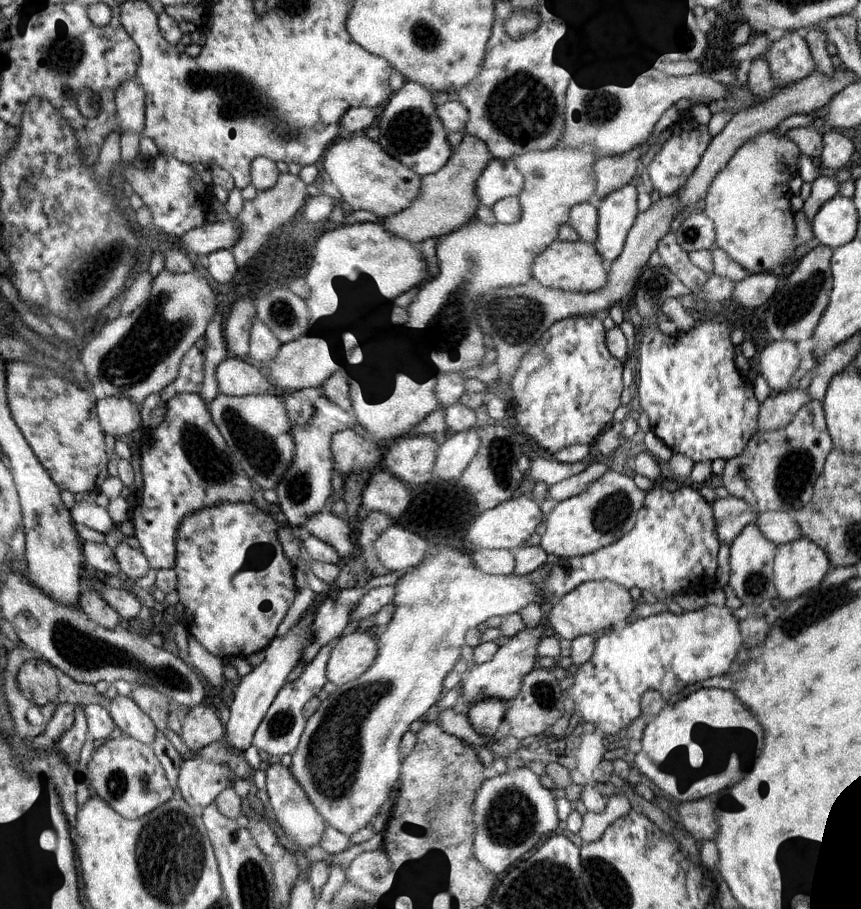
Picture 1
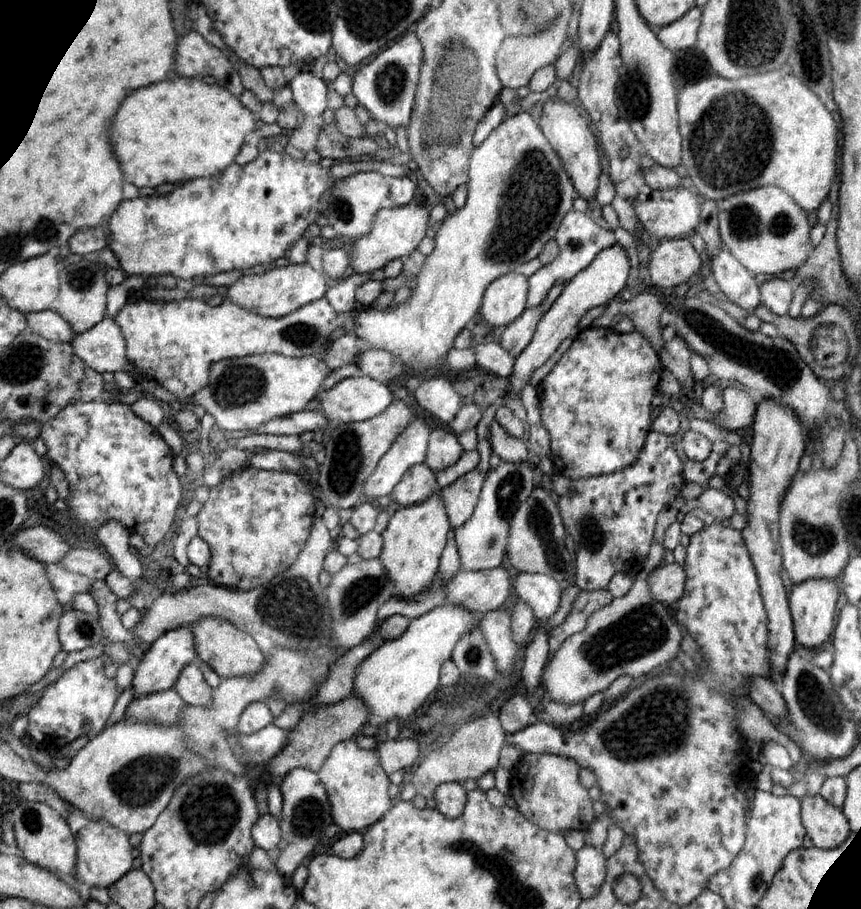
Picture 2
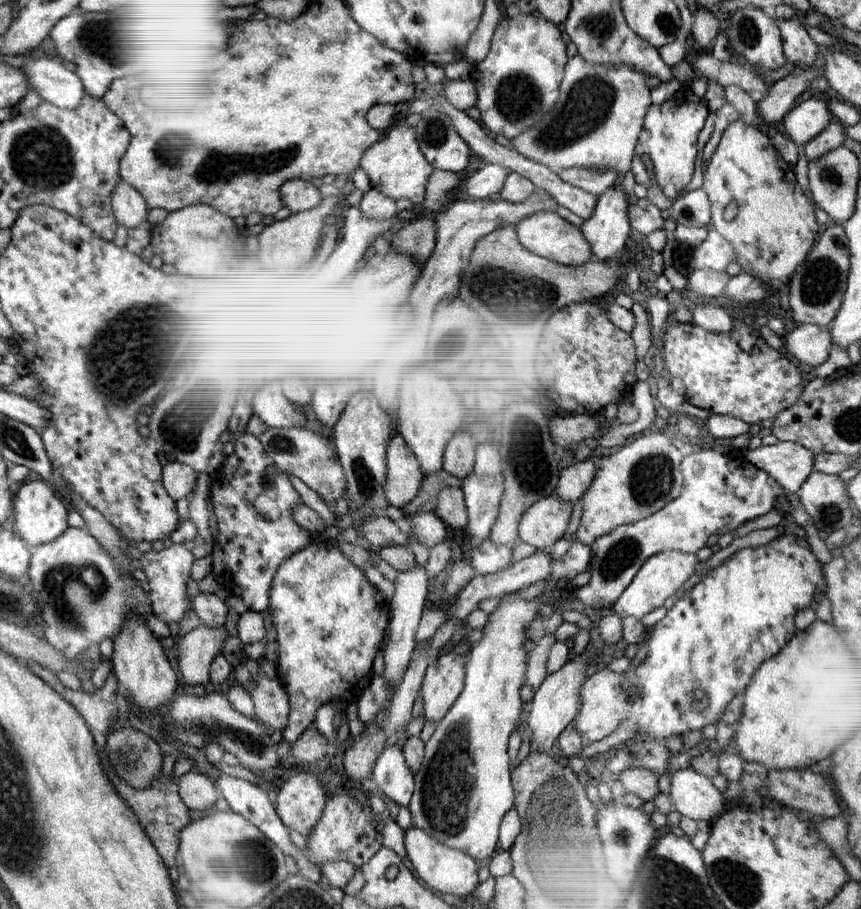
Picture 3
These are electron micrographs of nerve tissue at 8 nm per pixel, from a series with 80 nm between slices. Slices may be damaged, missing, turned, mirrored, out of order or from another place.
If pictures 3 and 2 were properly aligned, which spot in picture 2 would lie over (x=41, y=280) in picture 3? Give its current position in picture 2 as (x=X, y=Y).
(x=702, y=831)

